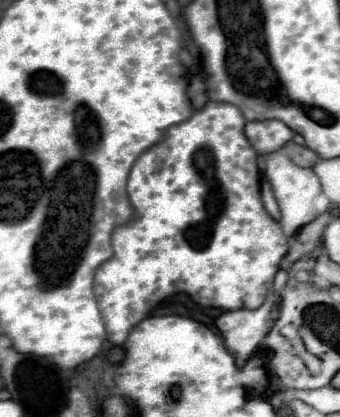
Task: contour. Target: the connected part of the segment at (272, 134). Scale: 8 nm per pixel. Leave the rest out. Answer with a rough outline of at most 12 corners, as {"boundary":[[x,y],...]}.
{"boundary":[[275,119],[247,123],[245,135],[259,155],[279,151],[295,137]]}

